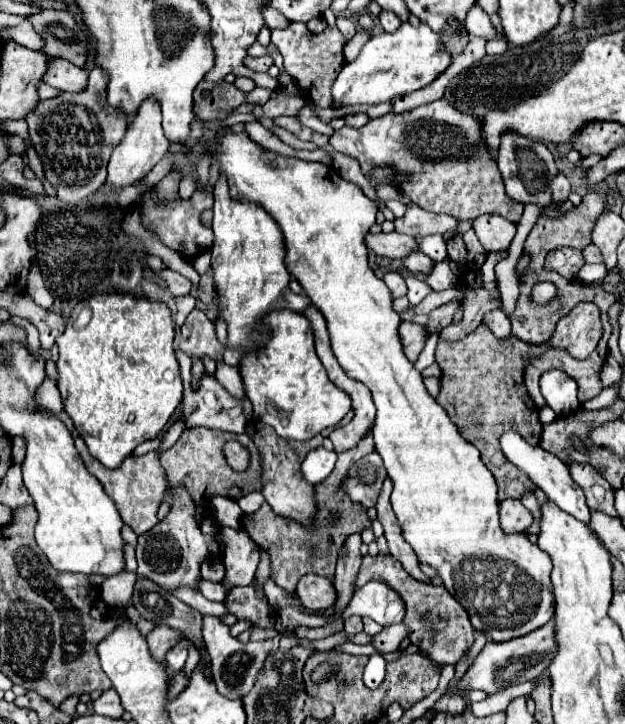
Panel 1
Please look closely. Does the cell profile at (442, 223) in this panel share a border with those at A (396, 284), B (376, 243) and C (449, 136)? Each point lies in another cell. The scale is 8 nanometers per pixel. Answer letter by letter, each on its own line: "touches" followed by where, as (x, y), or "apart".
A: apart
B: touches (405, 234)
C: touches (435, 213)

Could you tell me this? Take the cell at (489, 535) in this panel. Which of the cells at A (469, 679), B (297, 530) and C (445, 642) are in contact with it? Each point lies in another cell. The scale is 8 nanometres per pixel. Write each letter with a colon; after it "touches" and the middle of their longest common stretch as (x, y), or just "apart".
A: touches (522, 635)
B: touches (373, 440)
C: touches (462, 606)

